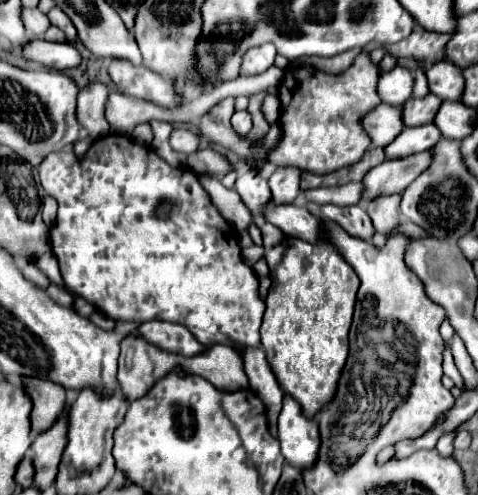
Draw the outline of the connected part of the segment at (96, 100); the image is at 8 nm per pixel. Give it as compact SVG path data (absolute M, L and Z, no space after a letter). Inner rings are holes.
M89 84L79 92L77 98L77 120L85 128L87 136L91 140L97 140L105 134L109 134L109 124L103 116L105 100L109 96L109 90L105 84Z

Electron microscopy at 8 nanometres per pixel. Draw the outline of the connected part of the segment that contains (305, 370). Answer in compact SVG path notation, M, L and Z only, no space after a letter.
M287 238L283 244L269 250L265 254L265 260L269 264L269 274L273 276L273 286L269 288L265 300L267 310L261 326L261 346L281 390L295 402L299 402L303 416L315 418L321 408L333 402L333 394L337 394L339 376L349 354L347 334L351 326L359 278L331 244L309 244L297 238Z

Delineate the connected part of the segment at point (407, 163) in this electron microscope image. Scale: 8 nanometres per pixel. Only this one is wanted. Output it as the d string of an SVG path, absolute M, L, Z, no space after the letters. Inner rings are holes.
M419 152L409 158L385 160L377 164L365 174L361 182L363 184L361 202L369 202L385 194L399 194L429 166L429 162L431 162L431 156L427 152Z

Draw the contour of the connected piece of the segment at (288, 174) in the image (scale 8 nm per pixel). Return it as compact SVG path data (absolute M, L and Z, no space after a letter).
M277 166L277 170L269 178L269 188L271 194L275 196L273 206L291 204L299 194L299 180L301 180L301 170L297 166Z

